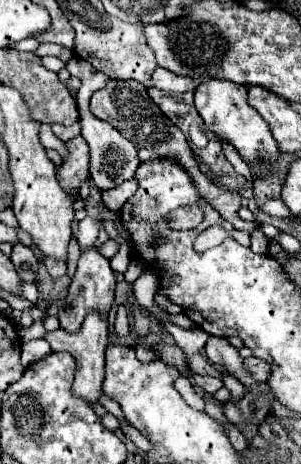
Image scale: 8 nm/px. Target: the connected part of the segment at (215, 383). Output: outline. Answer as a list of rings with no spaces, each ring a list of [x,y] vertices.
[[[191,369],[189,370],[198,386],[211,395],[224,386],[223,382],[218,378],[200,376],[195,374]]]

